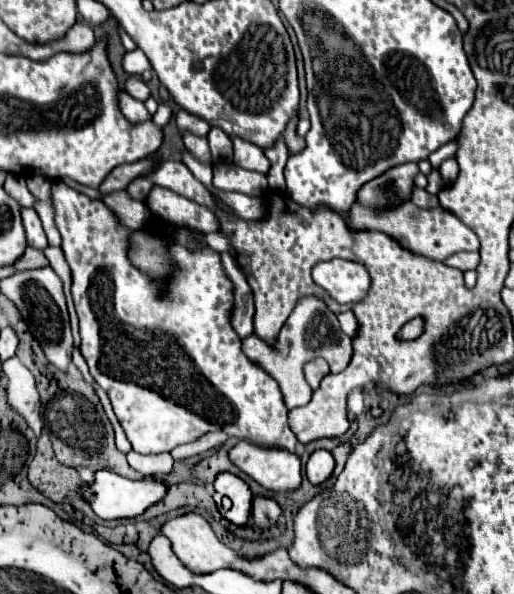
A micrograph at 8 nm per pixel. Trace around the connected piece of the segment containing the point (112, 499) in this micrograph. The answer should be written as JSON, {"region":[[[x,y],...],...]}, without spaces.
{"region":[[[96,471],[94,481],[86,487],[80,487],[80,497],[94,509],[94,513],[100,519],[120,519],[120,517],[138,517],[144,513],[150,505],[160,501],[164,495],[158,495],[158,479],[142,479],[142,481],[130,481],[126,477],[120,477],[112,471]]]}

